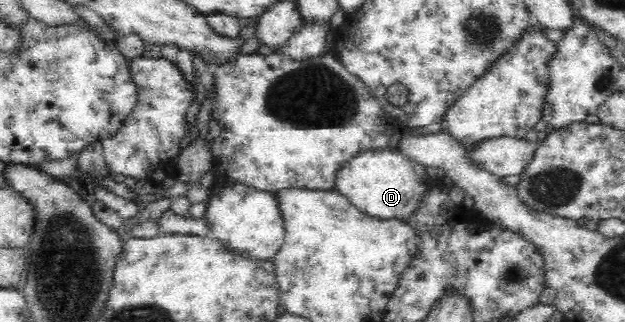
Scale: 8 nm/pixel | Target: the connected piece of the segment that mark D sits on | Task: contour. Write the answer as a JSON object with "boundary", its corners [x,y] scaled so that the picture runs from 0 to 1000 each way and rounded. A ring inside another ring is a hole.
{"boundary":[[[626,460],[578,466],[536,534],[533,587],[595,677],[650,677],[662,658],[690,531]]]}

